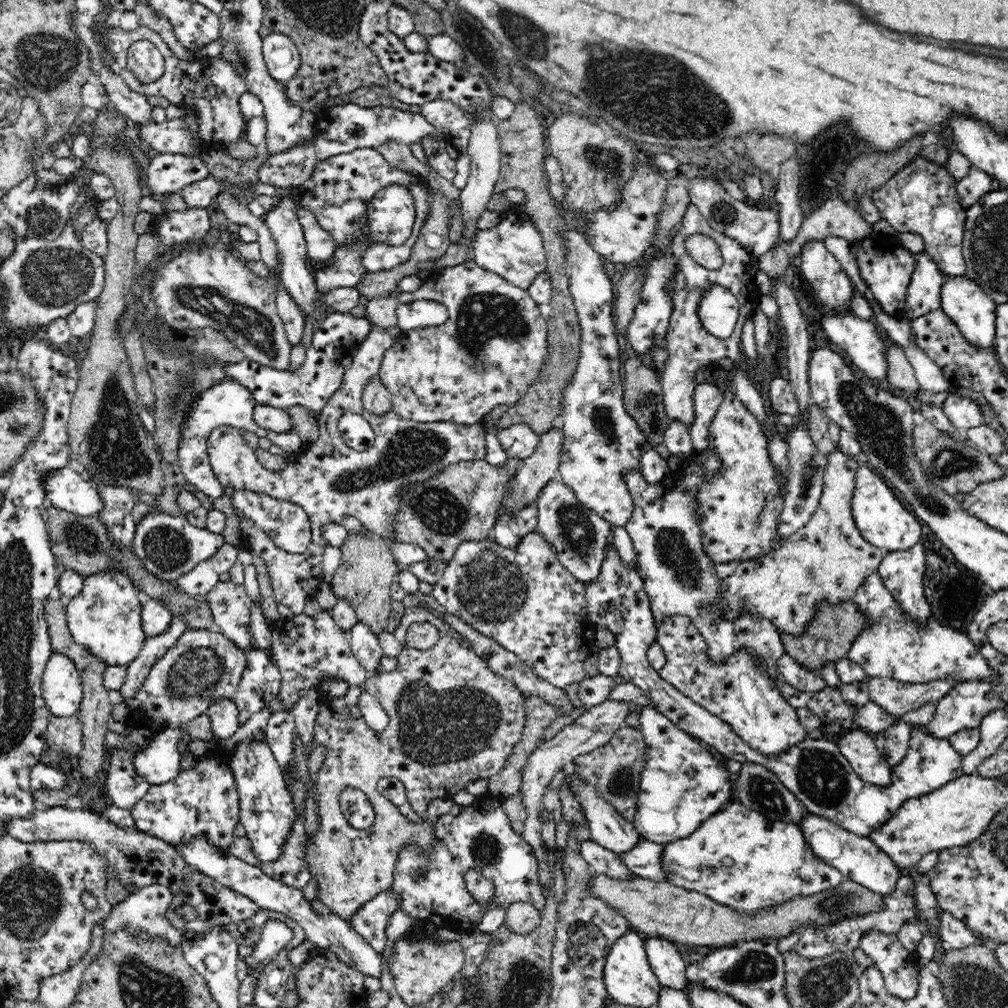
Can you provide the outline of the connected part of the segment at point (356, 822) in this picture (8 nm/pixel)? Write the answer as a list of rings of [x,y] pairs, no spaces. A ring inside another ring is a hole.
[[[351,786],[346,787],[339,801],[344,818],[355,830],[367,830],[373,824],[376,814],[366,793]]]

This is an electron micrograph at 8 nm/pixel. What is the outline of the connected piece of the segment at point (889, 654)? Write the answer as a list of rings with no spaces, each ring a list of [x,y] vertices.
[[[877,572],[861,585],[852,601],[863,614],[865,627],[861,628],[852,642],[847,658],[860,664],[868,677],[890,677],[906,684],[924,684],[936,679],[954,679],[958,684],[964,680],[998,678],[998,673],[994,673],[986,657],[978,651],[967,633],[948,628],[936,618],[931,618],[927,630],[913,626]]]

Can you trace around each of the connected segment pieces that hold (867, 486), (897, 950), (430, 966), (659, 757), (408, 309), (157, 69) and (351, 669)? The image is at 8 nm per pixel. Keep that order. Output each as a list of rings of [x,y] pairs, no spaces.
[[[862,465],[856,473],[855,494],[851,500],[851,509],[856,528],[873,545],[886,551],[905,551],[912,548],[922,538],[922,526],[918,517],[906,512],[904,506],[894,498],[890,485],[886,486],[874,470]]]
[[[868,930],[859,947],[872,958],[892,995],[904,1000],[915,998],[919,990],[919,977],[913,970],[916,955],[902,947],[897,934]]]
[[[403,935],[395,944],[389,958],[388,970],[401,999],[410,1007],[427,1005],[429,1000],[448,986],[452,979],[457,979],[465,956],[462,945],[456,940],[441,942],[421,942],[420,935]]]
[[[642,707],[639,721],[645,754],[632,824],[649,843],[678,843],[733,800],[734,775],[710,753],[707,745],[678,728],[654,707]]]
[[[417,300],[401,303],[397,311],[397,326],[401,332],[428,328],[444,324],[450,314],[448,309],[439,302],[431,300]]]
[[[137,40],[126,52],[124,69],[132,71],[137,82],[152,83],[165,73],[165,60],[150,40]]]
[[[321,609],[315,617],[294,616],[271,624],[272,644],[268,650],[281,672],[279,697],[286,711],[290,711],[304,689],[317,690],[326,679],[338,679],[351,686],[364,685],[368,674],[353,654],[351,634],[336,624],[331,610]]]

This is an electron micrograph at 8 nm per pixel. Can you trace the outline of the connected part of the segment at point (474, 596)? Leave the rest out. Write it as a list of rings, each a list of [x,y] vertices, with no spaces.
[[[534,531],[528,534],[528,536],[522,540],[522,543],[518,544],[514,550],[501,547],[498,543],[487,539],[462,543],[457,547],[454,556],[447,561],[447,567],[444,569],[442,579],[438,584],[434,585],[432,595],[442,606],[444,606],[444,608],[446,608],[447,612],[463,620],[472,628],[476,628],[480,634],[485,634],[493,638],[496,642],[499,642],[506,650],[519,656],[520,660],[525,662],[538,676],[547,680],[552,686],[564,690],[568,684],[584,680],[583,662],[590,656],[592,649],[595,647],[594,629],[596,625],[591,621],[588,614],[585,588],[586,585],[580,583],[558,560],[557,552],[548,544],[548,541],[542,535]]]

